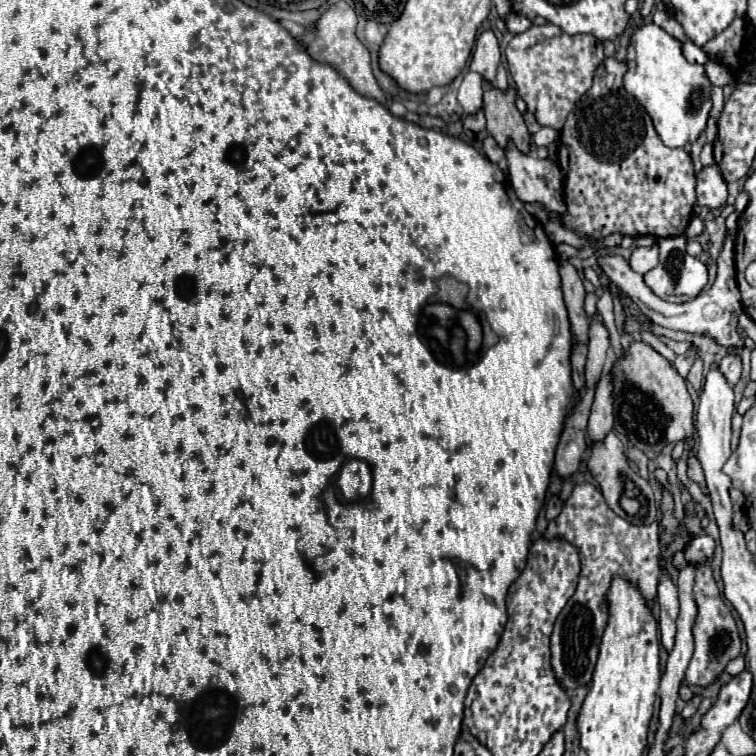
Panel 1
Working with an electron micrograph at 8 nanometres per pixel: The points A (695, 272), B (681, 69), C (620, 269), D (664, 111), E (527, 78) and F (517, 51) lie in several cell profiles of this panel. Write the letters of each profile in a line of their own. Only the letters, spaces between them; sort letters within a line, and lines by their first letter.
A
B D
C
E F

